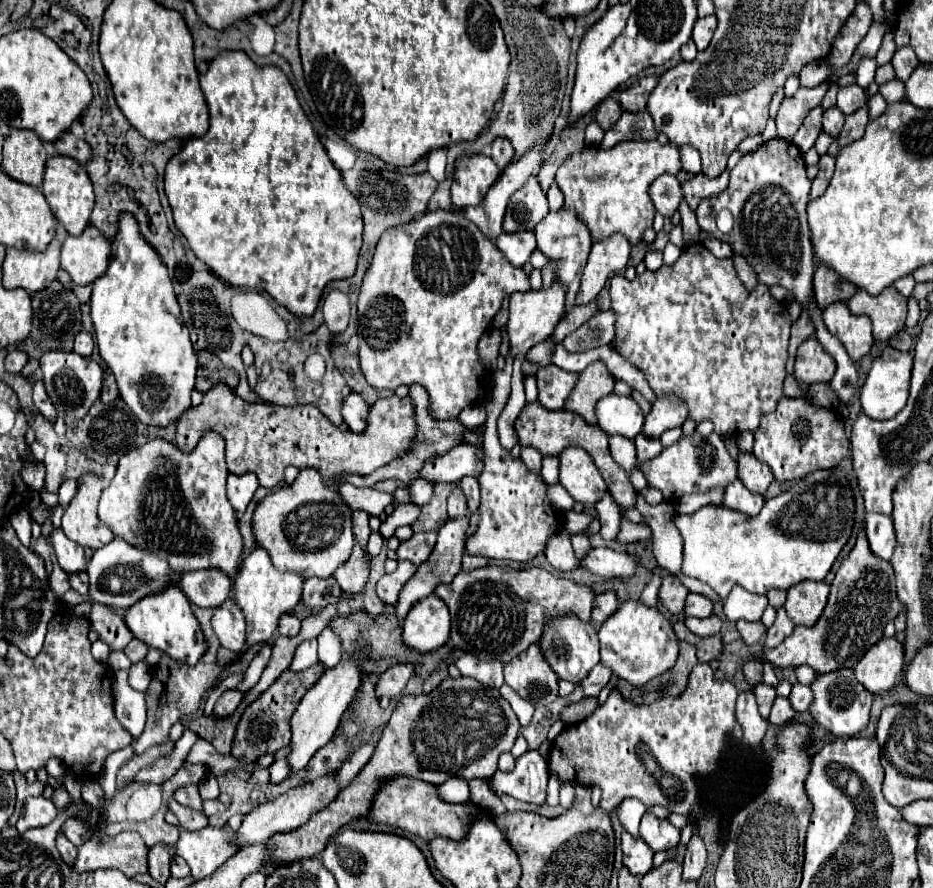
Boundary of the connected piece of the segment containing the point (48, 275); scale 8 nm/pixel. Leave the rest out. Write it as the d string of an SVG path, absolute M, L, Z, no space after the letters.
M55 234L47 250L7 250L3 268L3 286L5 288L25 288L27 292L45 290L59 270L59 248L61 238Z

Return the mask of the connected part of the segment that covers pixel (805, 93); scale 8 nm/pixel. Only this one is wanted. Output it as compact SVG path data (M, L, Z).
M827 80L811 90L807 88L799 88L795 92L793 98L785 98L779 106L779 112L775 116L775 122L777 122L777 136L779 138L785 138L785 140L791 140L795 136L795 132L799 130L799 126L803 124L807 112L811 108L815 108L817 104L821 104L823 100L823 94L829 90L829 84L833 80Z

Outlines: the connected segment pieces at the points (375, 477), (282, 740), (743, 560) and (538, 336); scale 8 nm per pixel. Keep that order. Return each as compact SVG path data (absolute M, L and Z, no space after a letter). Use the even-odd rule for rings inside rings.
M415 384L415 386L409 388L409 398L411 398L411 402L413 402L415 422L417 422L417 434L415 434L409 450L403 452L399 458L391 460L389 464L377 468L373 474L367 474L367 476L357 476L357 474L343 476L343 478L339 480L339 484L341 484L341 482L351 482L351 484L355 484L355 486L369 486L369 488L373 488L377 482L387 480L387 478L397 478L397 480L401 480L401 482L405 482L405 484L411 484L411 482L417 478L417 472L425 466L425 462L427 462L433 454L443 454L443 452L449 452L453 446L457 446L457 442L461 440L461 434L463 434L465 426L459 424L457 420L449 420L449 422L435 422L435 420L431 420L429 414L427 414L427 410L425 410L425 396L427 396L427 392L425 392L423 386Z
M315 664L299 674L285 670L255 702L251 702L245 708L245 712L235 728L231 754L235 758L239 758L239 762L253 762L257 756L275 754L277 750L285 748L289 744L289 738L291 738L291 732L289 732L291 716L297 710L303 694L323 676L323 672L325 672L325 666L321 666L321 664Z
M841 468L813 472L783 494L767 500L761 514L755 518L747 518L745 514L725 506L719 510L705 506L695 514L675 514L671 522L683 538L681 574L707 584L721 600L727 598L735 584L741 584L753 594L767 594L769 590L787 590L801 580L823 580L829 574L837 554L849 540L853 526L853 494L847 478L845 482L843 478L845 472L841 472Z
M555 282L551 288L545 290L531 290L531 292L515 292L509 298L509 320L507 320L507 334L509 334L509 354L515 360L519 354L525 354L537 342L547 338L555 324L559 322L565 306L565 288Z

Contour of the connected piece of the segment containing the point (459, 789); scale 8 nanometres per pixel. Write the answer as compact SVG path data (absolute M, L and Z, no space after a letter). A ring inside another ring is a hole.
M449 778L447 782L439 784L437 788L439 788L439 796L445 802L461 804L461 802L469 800L469 784L463 782L463 778Z

